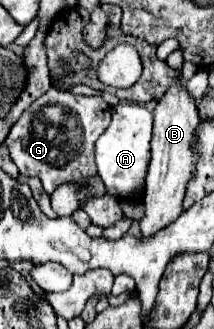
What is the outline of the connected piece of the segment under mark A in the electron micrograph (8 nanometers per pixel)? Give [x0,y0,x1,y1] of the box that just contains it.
[94,102,152,200]

